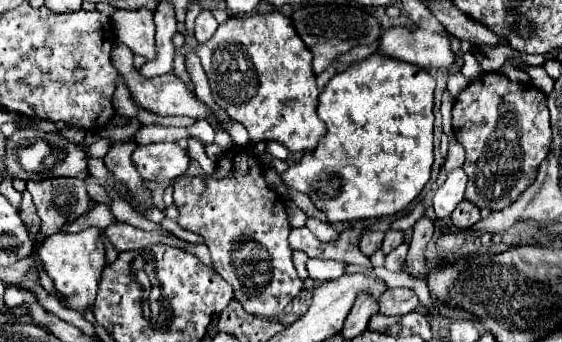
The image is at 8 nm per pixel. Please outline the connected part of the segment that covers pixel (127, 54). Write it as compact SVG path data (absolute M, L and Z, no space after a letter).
M116 42L114 48L112 48L112 62L114 62L114 68L116 68L118 74L124 79L125 83L130 88L130 94L132 98L144 108L144 110L150 110L154 114L160 114L160 116L190 116L190 118L196 118L196 120L208 120L210 124L218 124L216 120L216 114L210 106L206 106L194 90L190 90L174 72L170 74L164 74L164 76L158 76L158 78L142 78L138 74L138 70L134 68L132 64L134 54L132 50L122 44L122 42Z

